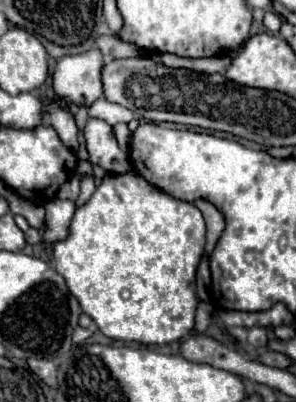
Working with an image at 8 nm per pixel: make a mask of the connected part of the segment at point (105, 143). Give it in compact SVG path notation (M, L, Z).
M88 118L84 128L90 162L102 166L110 174L126 174L130 172L130 156L118 148L114 130L108 122L98 118Z

